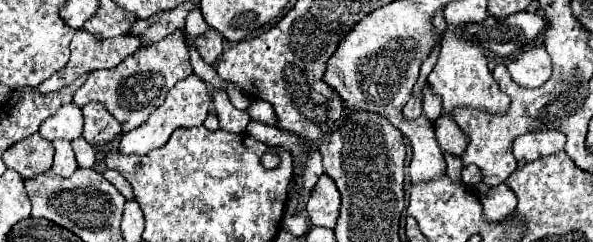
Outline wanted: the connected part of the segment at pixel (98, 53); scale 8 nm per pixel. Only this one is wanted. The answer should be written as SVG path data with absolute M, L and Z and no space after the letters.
M76 29L74 33L74 39L70 43L70 61L68 65L64 65L64 69L58 69L56 73L52 73L52 77L48 77L46 81L42 81L40 85L34 87L34 91L38 93L54 93L54 91L60 91L68 85L74 83L74 79L78 79L82 73L86 71L94 71L94 69L108 69L108 67L116 67L124 57L132 55L138 47L140 47L140 37L136 35L124 35L124 37L112 37L112 39L98 39L96 35L88 33L86 29Z

